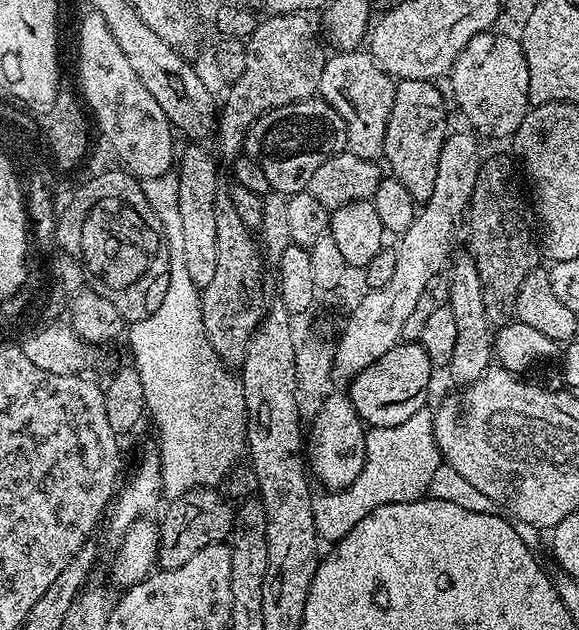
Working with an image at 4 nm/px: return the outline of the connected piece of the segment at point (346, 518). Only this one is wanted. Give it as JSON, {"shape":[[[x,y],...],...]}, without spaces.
{"shape":[[[423,407],[407,419],[407,423],[395,427],[370,428],[365,435],[365,466],[363,471],[346,487],[326,492],[313,502],[317,516],[317,535],[322,542],[336,543],[359,519],[367,519],[371,511],[391,503],[407,503],[422,500],[428,494],[435,471],[443,464],[441,448],[437,445],[433,430],[434,410]]]}

